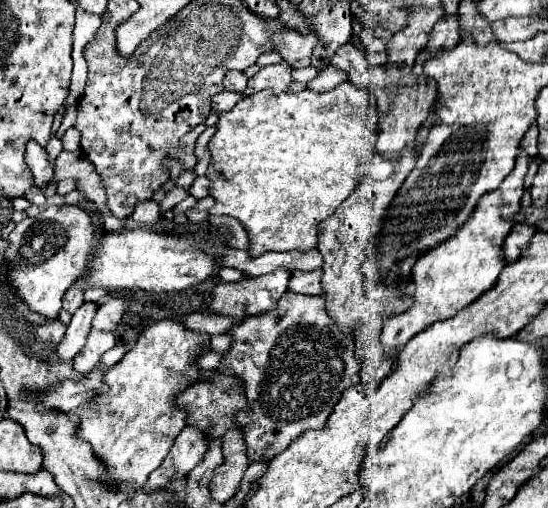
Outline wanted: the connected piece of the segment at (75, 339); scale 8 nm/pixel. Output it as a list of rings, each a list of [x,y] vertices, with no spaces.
[[[83,304],[71,318],[71,322],[67,324],[65,336],[61,340],[61,344],[57,346],[57,354],[61,358],[61,362],[69,362],[73,360],[73,356],[77,356],[77,352],[85,346],[87,334],[91,330],[91,320],[97,312],[95,304]]]

